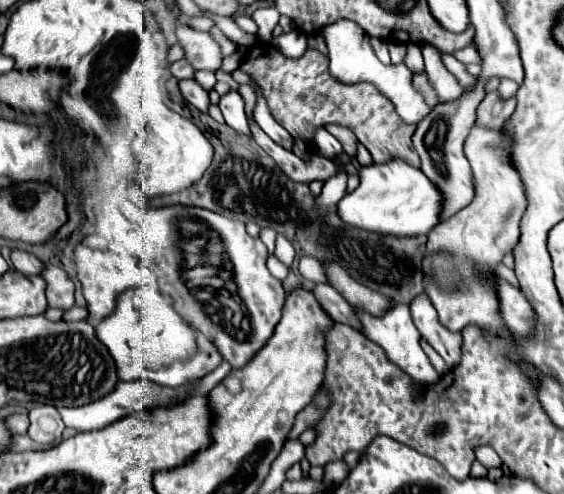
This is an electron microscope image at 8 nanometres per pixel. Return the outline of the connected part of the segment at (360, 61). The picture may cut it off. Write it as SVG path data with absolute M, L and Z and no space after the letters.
M339 19L333 25L327 25L323 29L325 41L327 41L327 49L329 49L329 59L331 59L331 73L335 79L343 81L343 83L361 83L361 81L369 81L373 85L377 85L377 89L395 105L399 117L407 123L419 123L425 115L429 115L429 107L423 101L421 93L415 91L415 87L411 85L411 77L413 73L407 69L407 65L383 65L371 43L369 43L369 35L353 21L345 21Z

